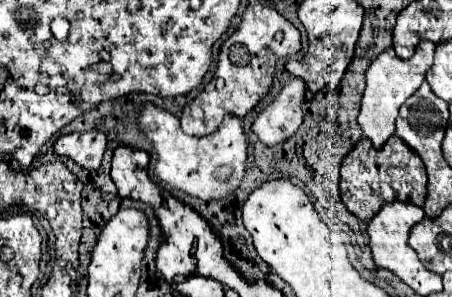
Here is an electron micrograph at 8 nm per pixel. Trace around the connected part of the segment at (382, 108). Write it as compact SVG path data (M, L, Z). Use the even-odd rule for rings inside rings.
M421 41L415 47L415 53L411 59L399 59L397 55L383 51L367 69L367 87L363 93L361 101L361 111L359 111L359 125L361 131L367 139L373 141L377 149L385 145L385 141L395 133L395 119L399 113L399 107L405 103L407 97L411 97L419 85L425 81L425 73L433 63L435 55L435 43L431 41Z

